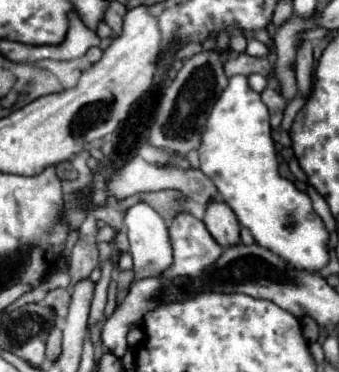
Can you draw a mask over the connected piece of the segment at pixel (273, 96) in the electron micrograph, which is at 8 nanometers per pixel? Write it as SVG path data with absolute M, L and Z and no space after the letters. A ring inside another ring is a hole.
M267 86L263 92L261 92L261 98L263 102L267 104L269 112L271 112L271 126L273 128L279 128L281 120L283 120L283 112L285 112L285 106L287 106L287 100L283 98L281 92L277 92L273 86Z

